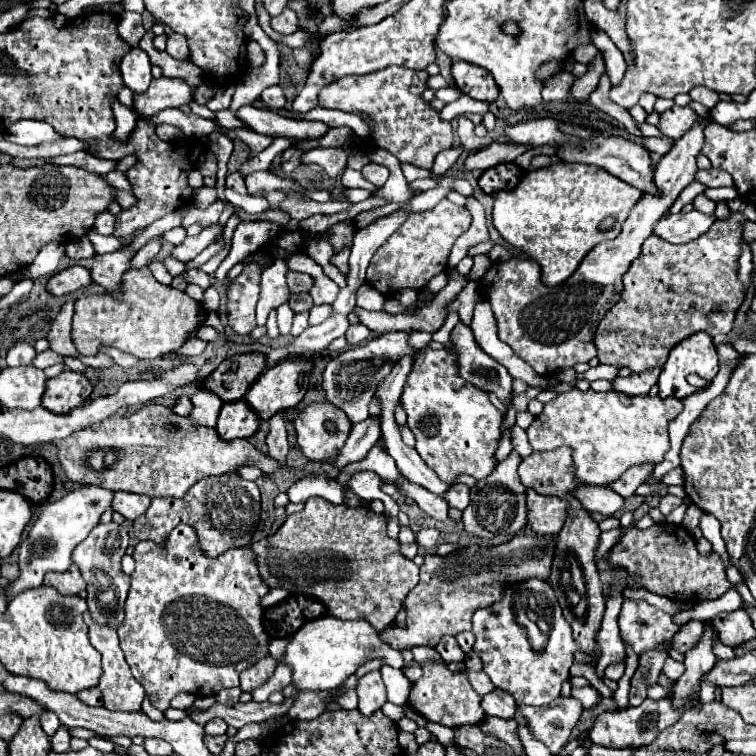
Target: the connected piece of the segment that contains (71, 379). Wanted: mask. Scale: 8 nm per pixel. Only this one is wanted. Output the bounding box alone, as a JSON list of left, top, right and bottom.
[42,371,92,413]

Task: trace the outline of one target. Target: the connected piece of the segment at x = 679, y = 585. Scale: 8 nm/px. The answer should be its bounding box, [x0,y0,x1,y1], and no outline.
[608,523,734,605]

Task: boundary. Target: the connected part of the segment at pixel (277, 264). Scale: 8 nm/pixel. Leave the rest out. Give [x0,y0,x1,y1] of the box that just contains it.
[256,261,290,325]

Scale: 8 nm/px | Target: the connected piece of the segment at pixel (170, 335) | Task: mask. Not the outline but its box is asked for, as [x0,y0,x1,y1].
[72,267,202,359]

